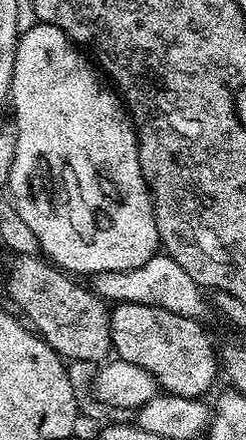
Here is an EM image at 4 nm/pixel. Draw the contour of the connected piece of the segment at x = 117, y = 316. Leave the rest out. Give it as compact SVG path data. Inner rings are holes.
M113 304L109 321L113 352L153 375L168 395L198 399L219 376L219 352L198 321L142 304Z

